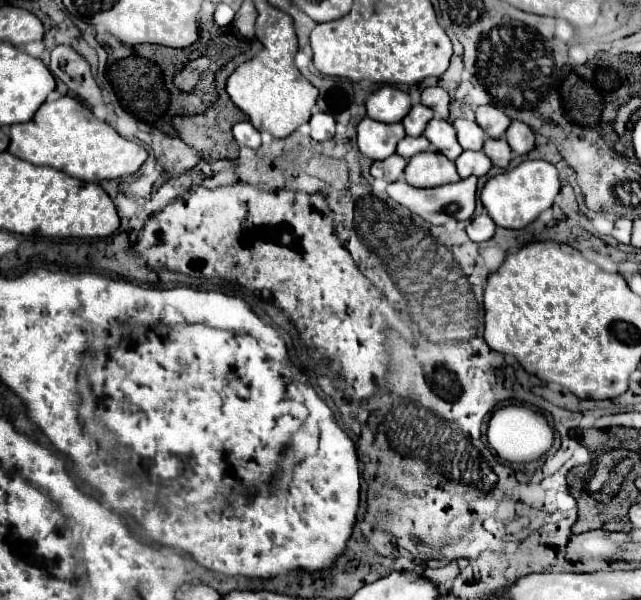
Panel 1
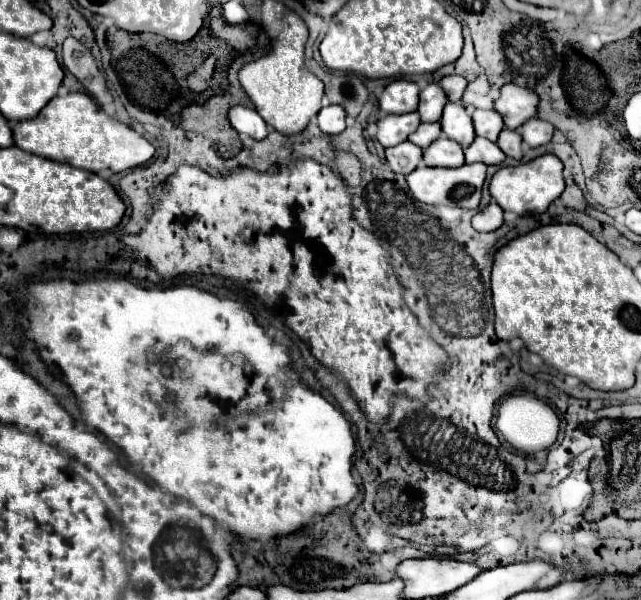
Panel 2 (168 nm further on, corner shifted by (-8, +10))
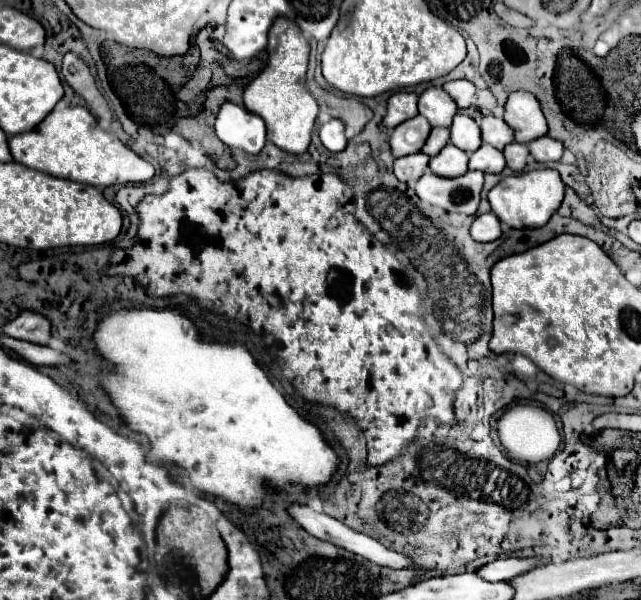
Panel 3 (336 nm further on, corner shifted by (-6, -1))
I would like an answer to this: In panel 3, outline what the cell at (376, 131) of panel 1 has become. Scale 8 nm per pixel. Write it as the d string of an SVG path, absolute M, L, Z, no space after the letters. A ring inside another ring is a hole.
M423 115L403 121L401 125L395 127L395 131L391 133L391 139L389 139L393 155L405 157L411 153L419 153L423 143L427 141L429 133L431 133L431 125L427 119L423 119Z

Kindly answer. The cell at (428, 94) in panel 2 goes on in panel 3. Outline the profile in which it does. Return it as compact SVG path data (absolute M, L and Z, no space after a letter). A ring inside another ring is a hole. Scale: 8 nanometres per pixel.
M429 87L419 95L419 113L427 117L431 127L449 127L457 111L457 103L443 87Z

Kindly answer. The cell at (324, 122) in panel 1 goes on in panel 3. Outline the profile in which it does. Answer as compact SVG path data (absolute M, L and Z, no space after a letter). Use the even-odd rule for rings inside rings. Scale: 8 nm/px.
M331 119L329 123L319 127L319 137L325 149L339 153L347 147L347 137L345 137L345 125L339 119Z

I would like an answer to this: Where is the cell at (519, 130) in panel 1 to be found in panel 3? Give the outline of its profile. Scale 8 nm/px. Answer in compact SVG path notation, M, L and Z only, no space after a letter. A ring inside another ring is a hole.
M541 137L529 143L529 151L535 157L535 161L539 163L547 163L547 161L559 161L563 157L563 143L555 141L551 137Z

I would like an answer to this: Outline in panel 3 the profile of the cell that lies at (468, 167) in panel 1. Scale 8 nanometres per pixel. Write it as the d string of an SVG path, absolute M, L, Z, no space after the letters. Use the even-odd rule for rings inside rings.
M485 143L469 155L469 169L479 169L483 173L501 173L505 169L505 157L499 149Z

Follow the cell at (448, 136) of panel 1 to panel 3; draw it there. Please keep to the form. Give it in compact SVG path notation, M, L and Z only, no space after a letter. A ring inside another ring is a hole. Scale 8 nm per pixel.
M457 113L453 119L453 125L451 125L451 143L467 153L477 151L483 143L479 125L471 117Z

